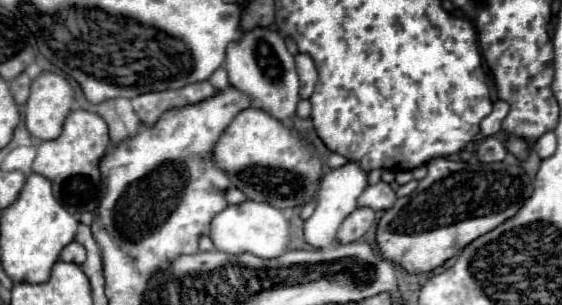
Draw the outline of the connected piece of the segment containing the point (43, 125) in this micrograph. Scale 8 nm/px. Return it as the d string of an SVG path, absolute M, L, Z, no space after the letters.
M42 73L32 81L26 101L26 129L36 141L52 141L60 135L64 117L70 113L74 91L56 73Z

